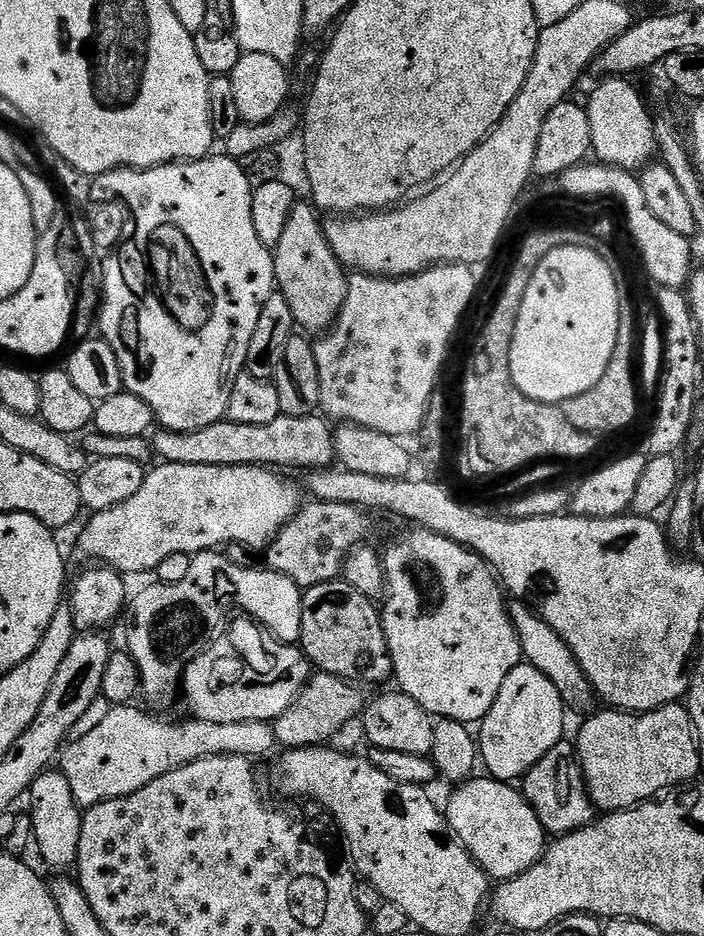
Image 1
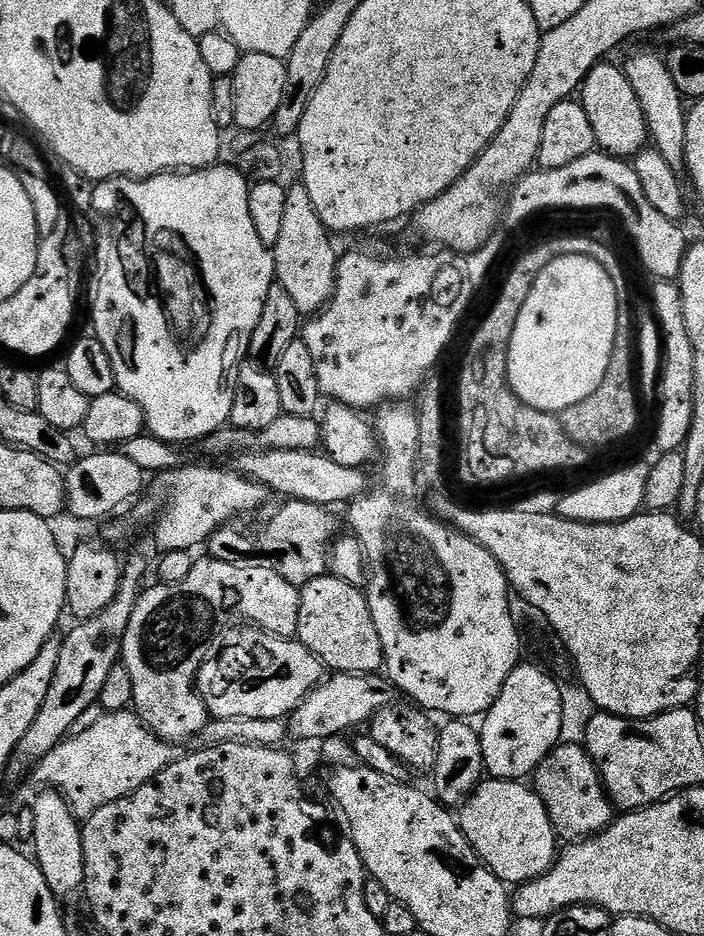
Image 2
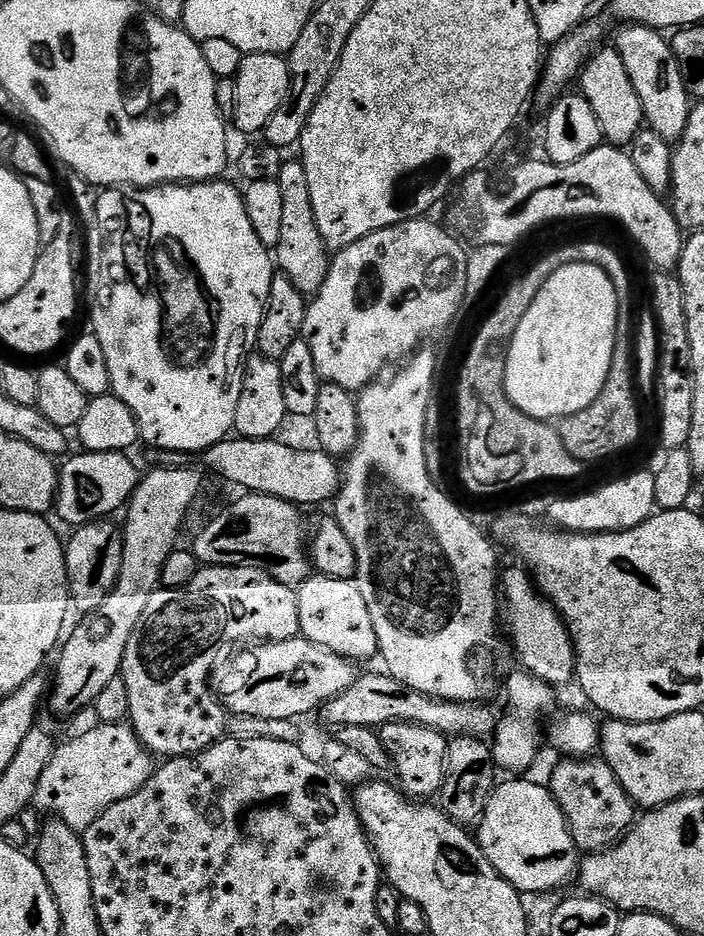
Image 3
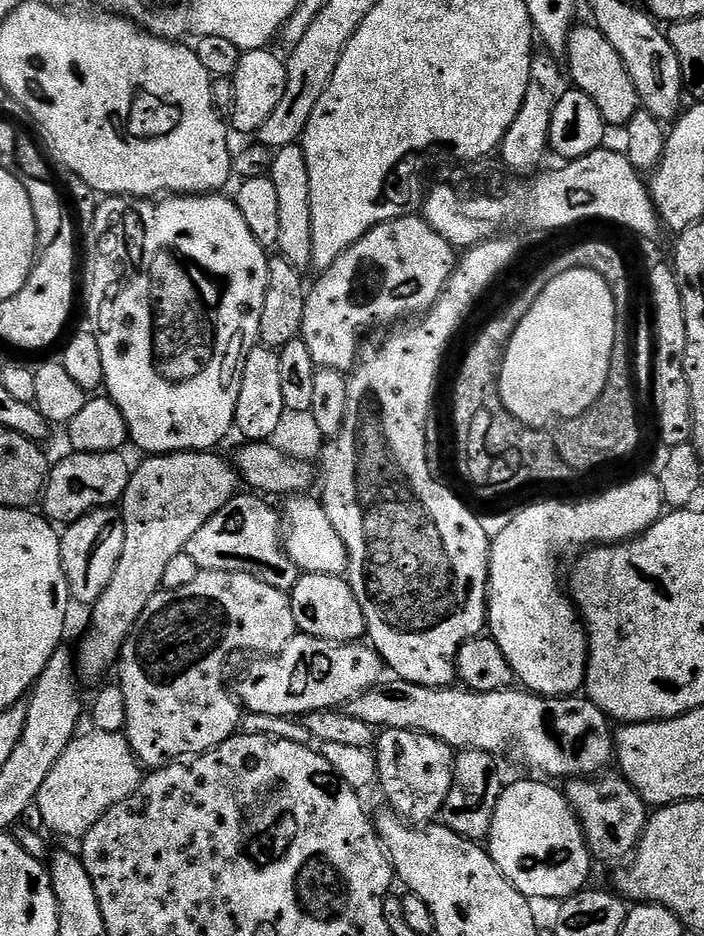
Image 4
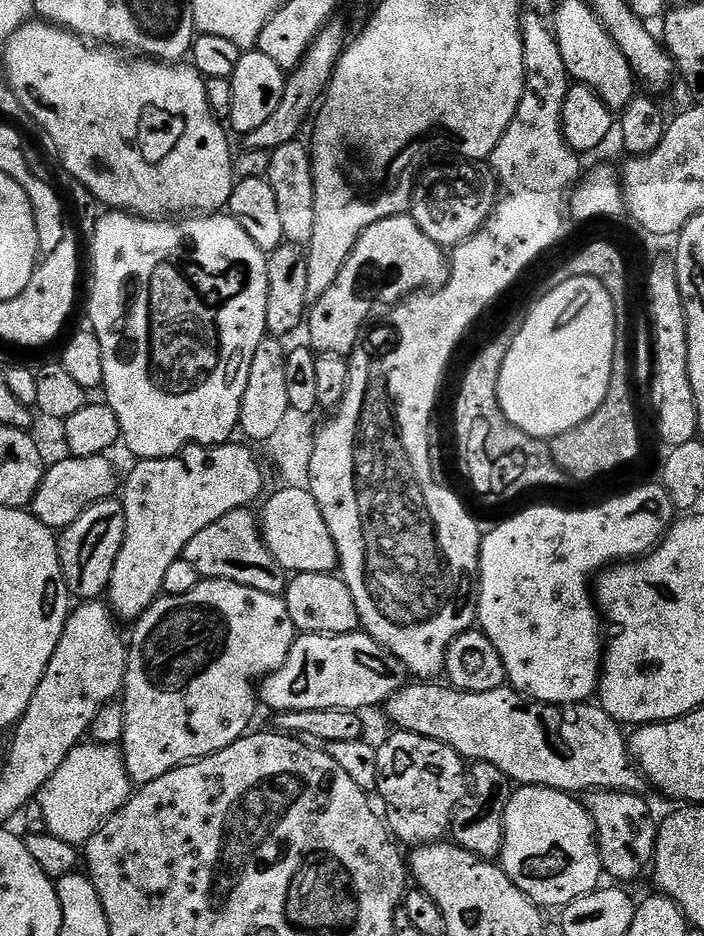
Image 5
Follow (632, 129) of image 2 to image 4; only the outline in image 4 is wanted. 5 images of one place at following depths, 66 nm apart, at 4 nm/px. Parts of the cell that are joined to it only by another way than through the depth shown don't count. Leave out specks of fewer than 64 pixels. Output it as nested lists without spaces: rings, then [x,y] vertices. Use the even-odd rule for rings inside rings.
[[[595,26],[588,28],[573,27],[572,34],[568,38],[566,57],[566,72],[572,75],[575,91],[586,94],[594,106],[602,114],[605,125],[620,124],[627,126],[634,118],[634,114],[641,107],[638,94],[635,92],[630,74],[623,65],[622,58],[617,50],[606,40]]]

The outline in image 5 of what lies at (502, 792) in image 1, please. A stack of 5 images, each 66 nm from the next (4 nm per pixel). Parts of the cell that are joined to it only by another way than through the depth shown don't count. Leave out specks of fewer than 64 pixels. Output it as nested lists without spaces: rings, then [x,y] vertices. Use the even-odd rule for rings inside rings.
[[[520,786],[513,791],[504,815],[504,841],[500,847],[498,863],[504,873],[541,909],[562,910],[572,900],[601,887],[600,847],[596,844],[596,827],[583,803],[575,795],[556,788]]]

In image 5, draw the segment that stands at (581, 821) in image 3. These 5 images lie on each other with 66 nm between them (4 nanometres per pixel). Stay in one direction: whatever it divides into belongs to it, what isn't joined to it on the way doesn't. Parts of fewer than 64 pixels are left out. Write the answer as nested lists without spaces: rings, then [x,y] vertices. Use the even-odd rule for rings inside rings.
[[[597,788],[583,797],[584,809],[596,827],[596,844],[600,847],[600,867],[613,876],[613,881],[636,880],[649,871],[656,848],[657,817],[648,816],[648,804],[643,795],[615,792],[612,788]]]

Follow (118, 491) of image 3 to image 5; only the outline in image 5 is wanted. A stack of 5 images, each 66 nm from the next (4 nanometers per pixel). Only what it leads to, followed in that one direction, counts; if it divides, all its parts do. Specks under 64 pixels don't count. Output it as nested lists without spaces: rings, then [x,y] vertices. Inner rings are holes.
[[[69,455],[67,459],[58,461],[53,468],[51,465],[45,471],[40,488],[36,491],[36,497],[32,499],[30,505],[32,515],[53,530],[69,528],[85,509],[100,500],[113,497],[115,488],[116,491],[118,488],[118,480],[116,484],[114,472],[116,468],[107,455],[90,458]]]

